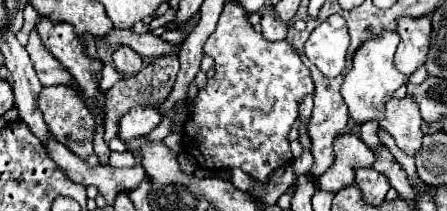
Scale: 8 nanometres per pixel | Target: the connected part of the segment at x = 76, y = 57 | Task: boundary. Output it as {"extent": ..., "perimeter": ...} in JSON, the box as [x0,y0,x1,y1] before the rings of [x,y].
{"extent":[36,16,104,106],"perimeter":[[[40,16],[36,22],[36,32],[44,42],[46,50],[54,54],[60,60],[60,64],[74,76],[88,106],[92,106],[94,100],[102,94],[98,72],[102,72],[104,62],[100,58],[90,58],[86,54],[86,46],[78,38],[78,34],[74,34],[68,22],[58,24],[50,18]]]}

